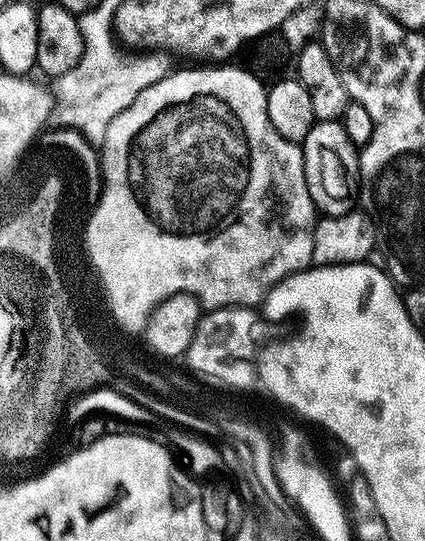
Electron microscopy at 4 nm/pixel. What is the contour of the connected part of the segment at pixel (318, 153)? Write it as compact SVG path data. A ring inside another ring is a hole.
M339 119L322 120L313 124L310 134L302 141L304 149L304 169L306 170L306 186L310 190L310 198L317 209L325 216L341 216L357 207L356 195L362 192L360 183L360 153L357 144L346 134L343 123Z

